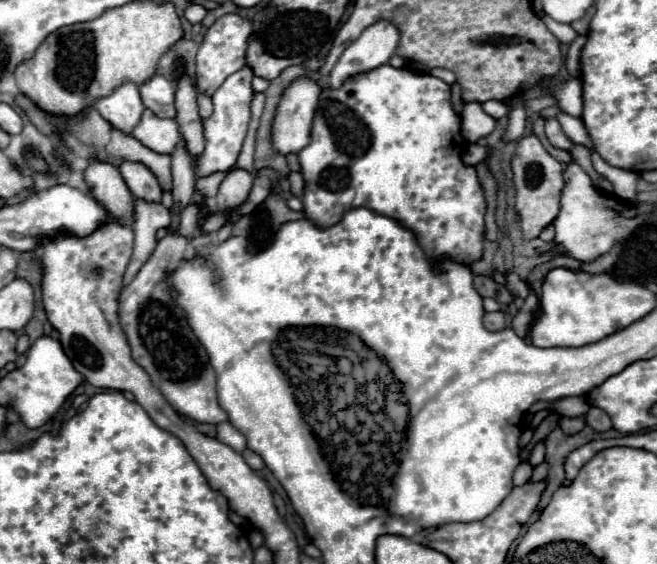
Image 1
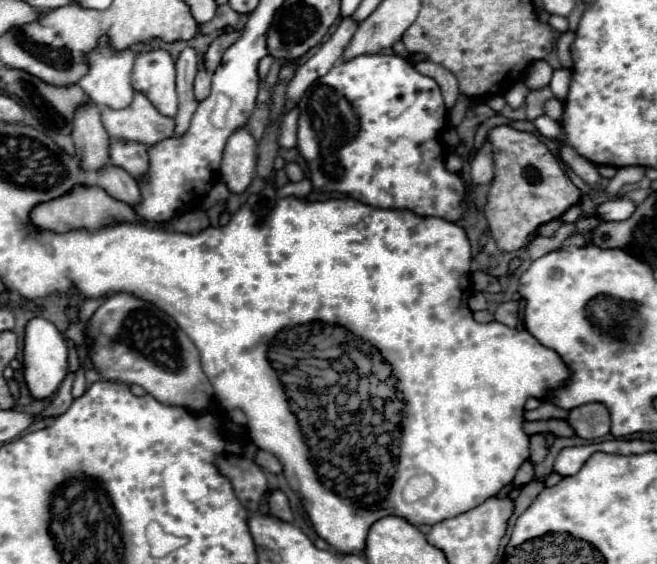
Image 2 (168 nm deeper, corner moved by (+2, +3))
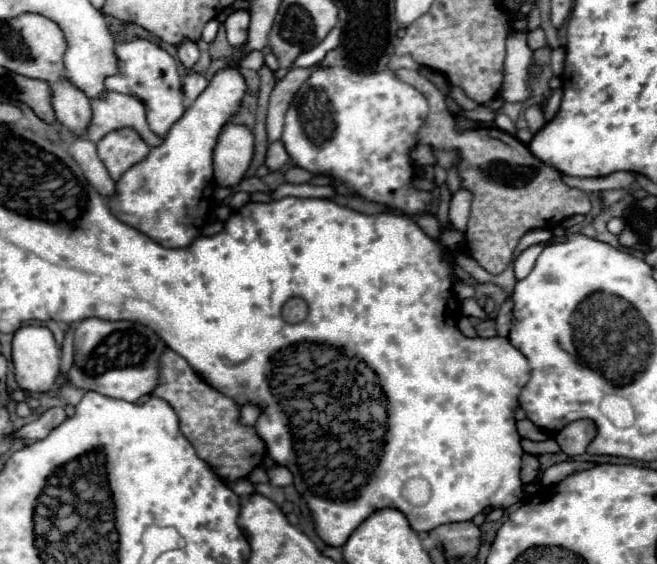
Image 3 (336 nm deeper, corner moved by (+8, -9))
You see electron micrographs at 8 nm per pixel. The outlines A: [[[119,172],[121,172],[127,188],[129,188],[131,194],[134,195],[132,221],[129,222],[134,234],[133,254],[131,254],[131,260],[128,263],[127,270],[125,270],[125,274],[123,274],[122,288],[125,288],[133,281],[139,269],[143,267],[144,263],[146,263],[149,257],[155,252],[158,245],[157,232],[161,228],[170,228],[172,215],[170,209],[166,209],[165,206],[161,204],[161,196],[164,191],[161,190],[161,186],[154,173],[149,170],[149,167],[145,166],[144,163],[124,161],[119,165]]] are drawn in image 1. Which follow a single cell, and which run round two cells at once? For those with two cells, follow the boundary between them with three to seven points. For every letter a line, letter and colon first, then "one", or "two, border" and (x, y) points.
A: two, border (134, 198), (138, 197), (148, 201), (160, 202)

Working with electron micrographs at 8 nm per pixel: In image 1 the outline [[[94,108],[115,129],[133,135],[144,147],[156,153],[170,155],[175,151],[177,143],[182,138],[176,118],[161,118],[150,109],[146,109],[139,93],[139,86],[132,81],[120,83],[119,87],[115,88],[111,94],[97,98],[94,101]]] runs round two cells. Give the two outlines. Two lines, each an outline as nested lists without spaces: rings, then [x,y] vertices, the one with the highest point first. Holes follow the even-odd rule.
[[[126,81],[120,83],[111,94],[97,98],[94,108],[115,129],[130,134],[146,107],[141,99],[139,86],[132,81]]]
[[[146,108],[130,135],[144,147],[166,155],[175,151],[177,143],[182,138],[176,118],[161,118]]]

